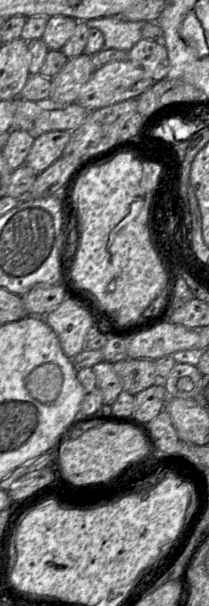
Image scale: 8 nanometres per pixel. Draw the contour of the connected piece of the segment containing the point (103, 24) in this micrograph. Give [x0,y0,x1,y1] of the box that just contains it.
[86,17,147,52]

